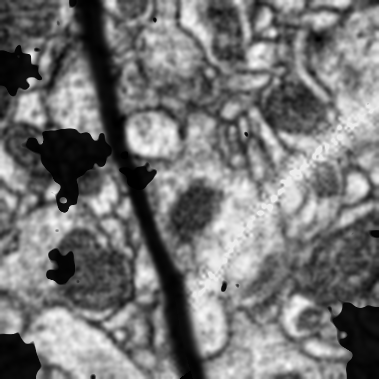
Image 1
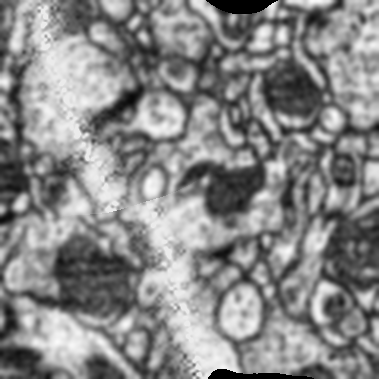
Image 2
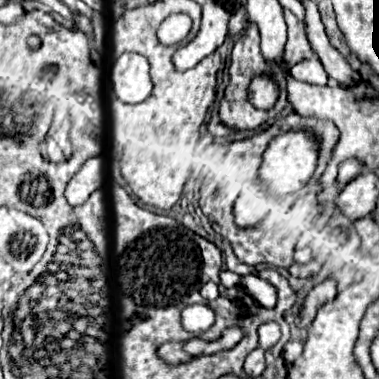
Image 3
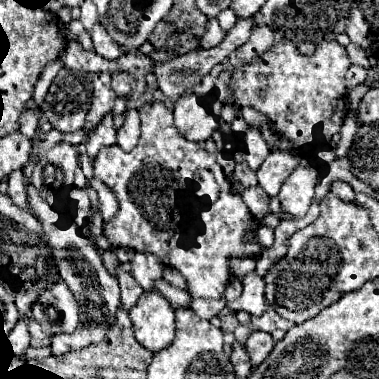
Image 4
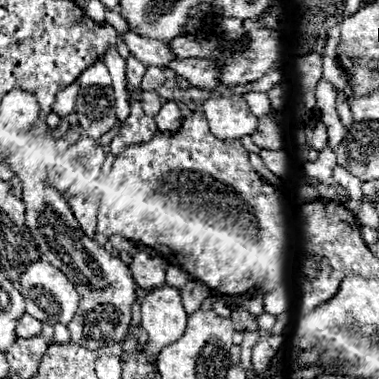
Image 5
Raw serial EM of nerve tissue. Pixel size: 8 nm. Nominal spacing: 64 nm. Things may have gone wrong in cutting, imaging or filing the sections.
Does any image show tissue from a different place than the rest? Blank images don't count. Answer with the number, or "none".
3

